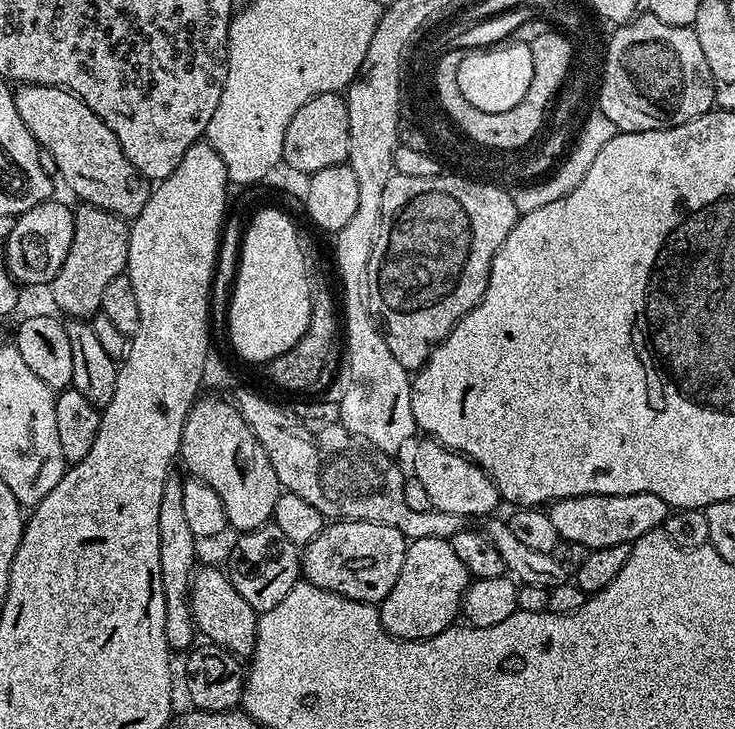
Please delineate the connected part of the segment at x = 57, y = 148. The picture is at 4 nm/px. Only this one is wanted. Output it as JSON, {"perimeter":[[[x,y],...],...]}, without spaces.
{"perimeter":[[[20,84],[14,92],[18,114],[41,148],[50,150],[58,176],[68,183],[77,201],[93,204],[115,216],[134,218],[146,206],[149,181],[126,158],[116,135],[72,92],[49,84]]]}

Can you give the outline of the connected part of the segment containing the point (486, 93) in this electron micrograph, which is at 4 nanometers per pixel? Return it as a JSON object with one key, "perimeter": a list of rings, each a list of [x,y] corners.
{"perimeter":[[[504,42],[499,46],[489,46],[466,51],[462,64],[458,67],[458,85],[462,90],[462,98],[478,110],[498,114],[502,110],[510,110],[510,106],[518,106],[530,90],[530,78],[534,78],[536,59],[532,57],[531,43],[512,44]]]}

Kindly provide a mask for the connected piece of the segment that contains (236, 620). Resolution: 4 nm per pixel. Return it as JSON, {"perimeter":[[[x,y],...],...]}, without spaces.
{"perimeter":[[[197,567],[192,577],[188,602],[192,605],[192,622],[205,641],[222,646],[235,656],[251,657],[252,651],[256,649],[258,613],[252,609],[250,602],[246,602],[246,598],[242,598],[242,594],[238,594],[238,590],[234,590],[227,571]]]}

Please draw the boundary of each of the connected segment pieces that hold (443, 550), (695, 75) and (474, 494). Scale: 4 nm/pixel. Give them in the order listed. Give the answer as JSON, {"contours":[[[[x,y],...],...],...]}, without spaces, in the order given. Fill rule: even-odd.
{"contours":[[[[418,538],[411,541],[398,581],[378,606],[385,632],[400,640],[429,640],[431,636],[442,634],[457,623],[469,583],[466,566],[462,566],[458,554],[454,554],[451,539]]],[[[637,14],[613,32],[616,33],[609,38],[604,52],[608,58],[608,71],[607,83],[604,83],[603,106],[608,116],[616,124],[622,125],[622,132],[673,128],[713,111],[716,95],[710,66],[706,66],[698,34],[691,26],[672,26],[670,22],[662,22],[662,18],[654,18],[651,14]]],[[[424,438],[421,441],[412,456],[410,472],[418,478],[418,482],[422,482],[433,509],[463,518],[469,516],[487,518],[497,511],[496,507],[501,507],[500,491],[475,462],[469,460],[467,456],[461,456],[459,452],[452,452],[444,444],[439,444],[431,438]]]]}

